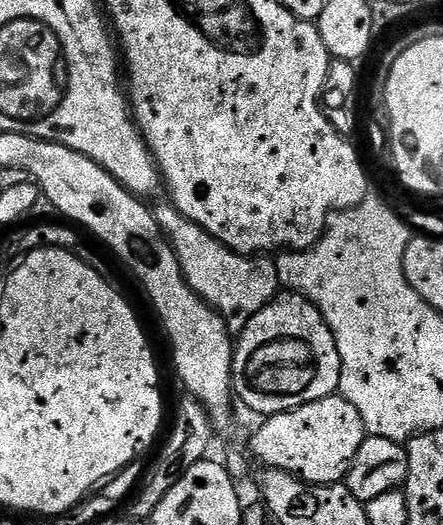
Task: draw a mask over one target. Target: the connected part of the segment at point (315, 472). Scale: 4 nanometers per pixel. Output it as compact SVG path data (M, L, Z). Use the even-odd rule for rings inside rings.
M342 395L317 399L287 413L273 413L255 434L249 437L254 460L280 469L313 485L338 485L351 470L353 459L365 436L357 407Z

